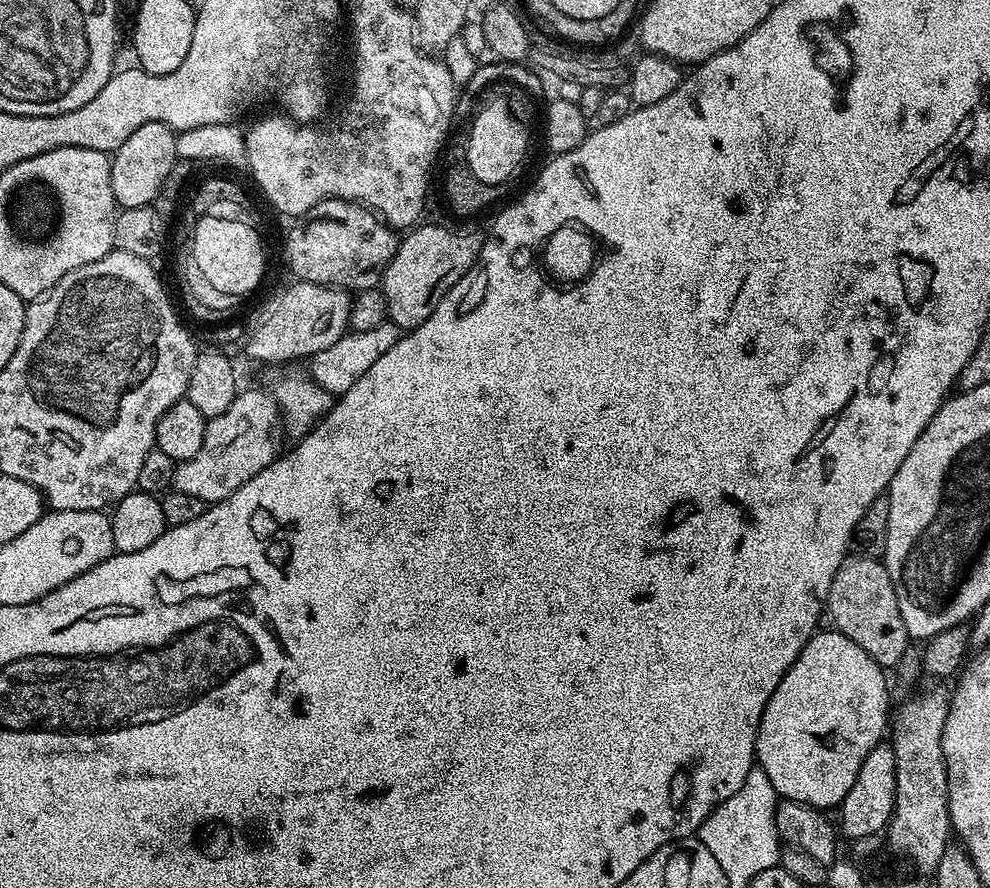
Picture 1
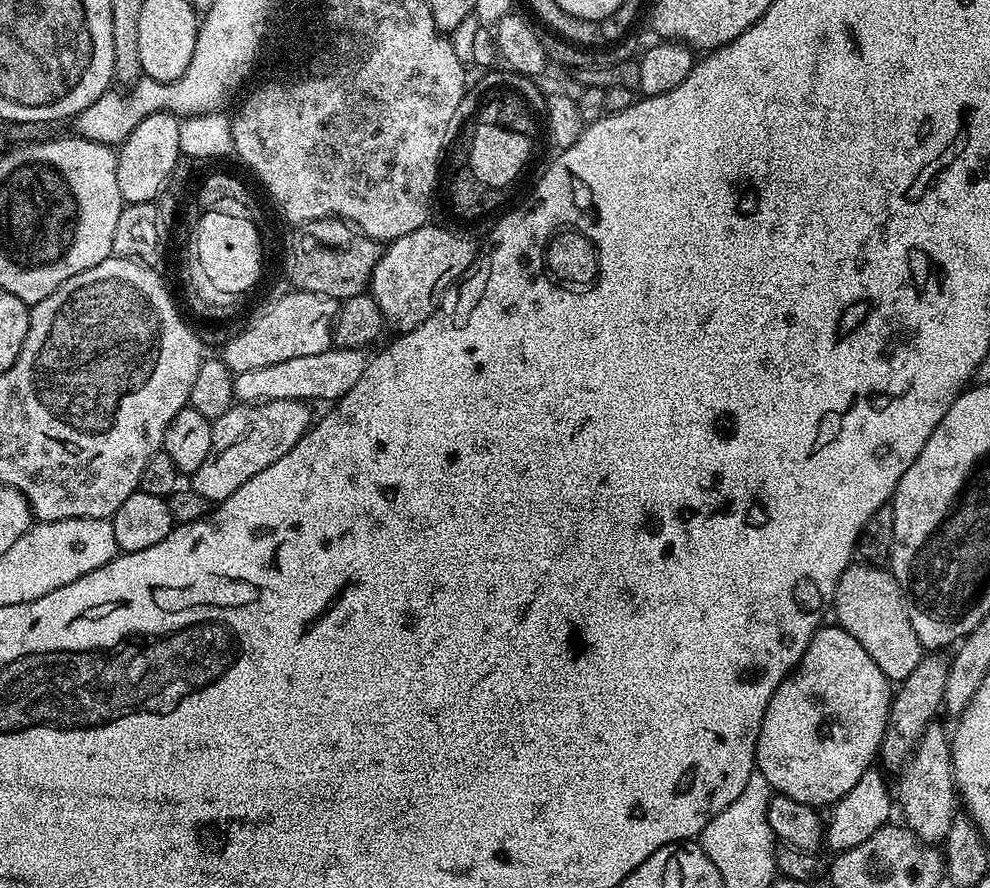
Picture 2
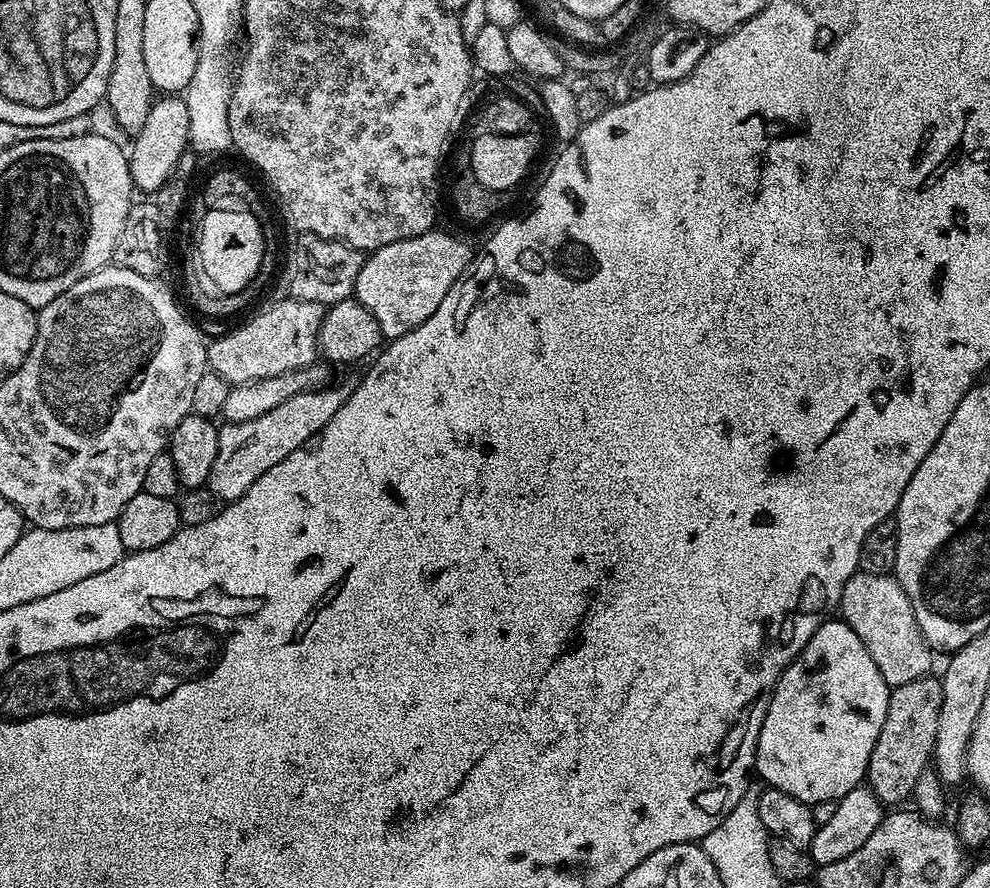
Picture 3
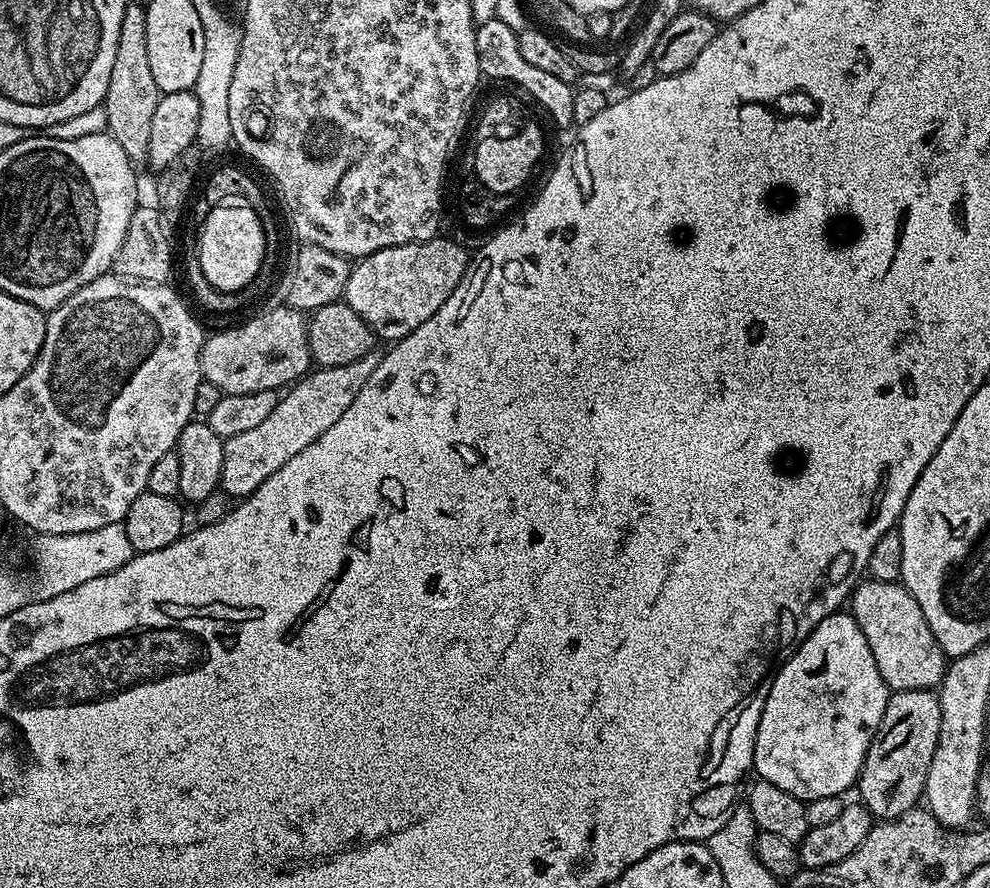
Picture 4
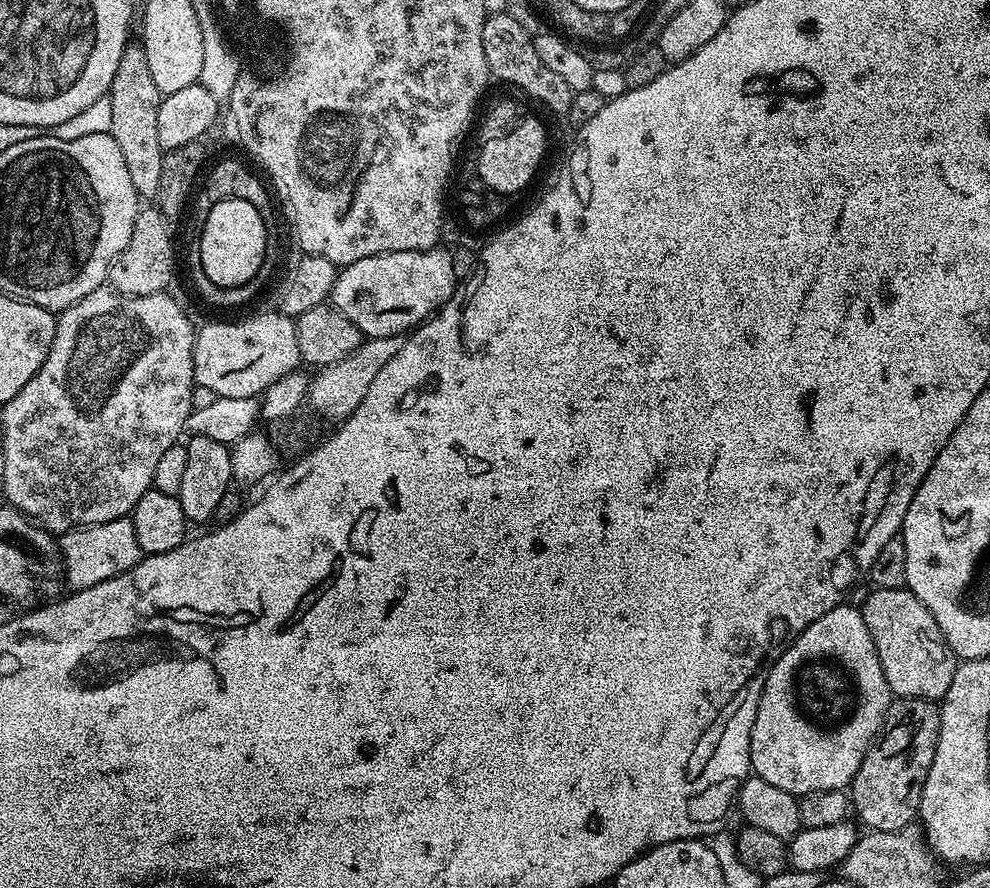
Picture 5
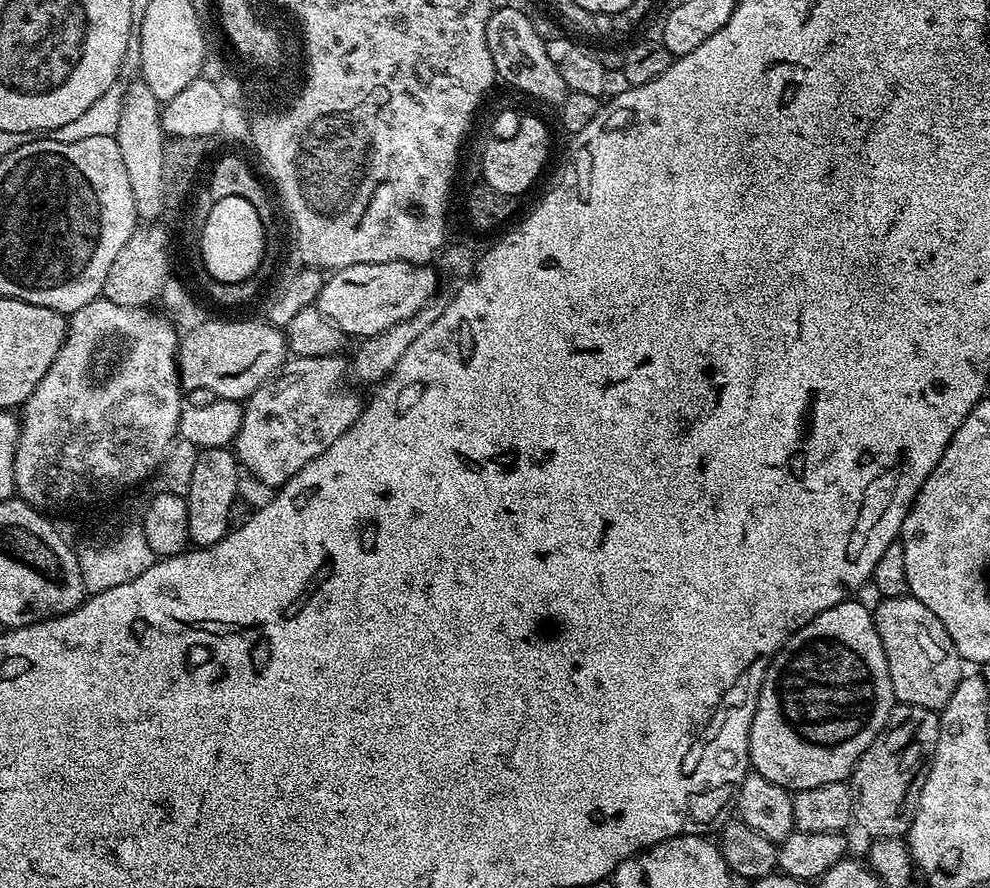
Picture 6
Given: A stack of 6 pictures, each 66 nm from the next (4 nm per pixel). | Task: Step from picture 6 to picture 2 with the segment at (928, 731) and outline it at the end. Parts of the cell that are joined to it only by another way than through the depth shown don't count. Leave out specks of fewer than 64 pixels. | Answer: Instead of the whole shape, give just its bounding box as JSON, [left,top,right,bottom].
[878,655,949,774]

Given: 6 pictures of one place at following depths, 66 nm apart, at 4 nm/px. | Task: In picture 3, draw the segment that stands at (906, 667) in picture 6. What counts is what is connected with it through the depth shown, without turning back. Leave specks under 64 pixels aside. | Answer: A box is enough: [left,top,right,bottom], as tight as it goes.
[838,571,933,689]

